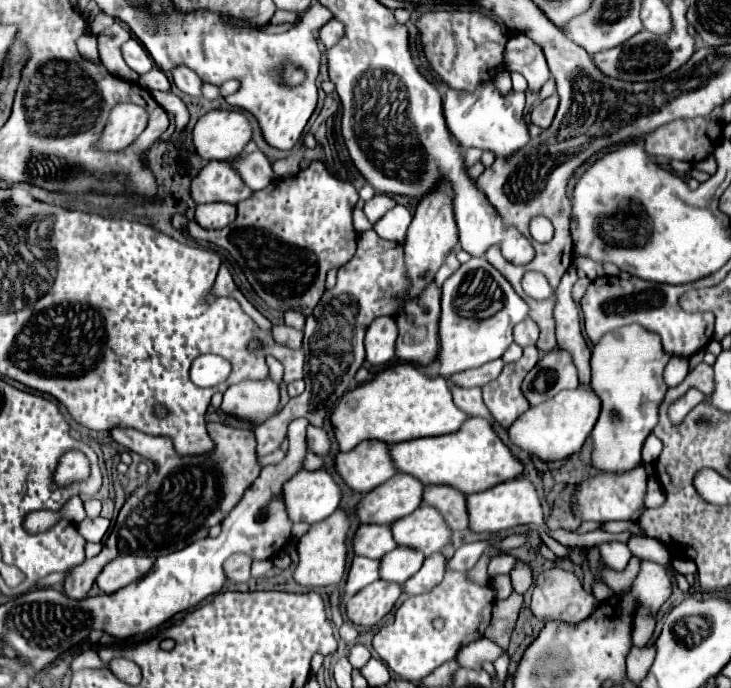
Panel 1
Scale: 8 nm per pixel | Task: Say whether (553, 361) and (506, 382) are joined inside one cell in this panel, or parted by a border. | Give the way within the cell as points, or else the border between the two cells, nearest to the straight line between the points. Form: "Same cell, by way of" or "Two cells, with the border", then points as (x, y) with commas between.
Two cells, with the border (531, 407), (522, 394), (521, 381), (524, 381), (526, 374), (534, 368), (540, 359)

